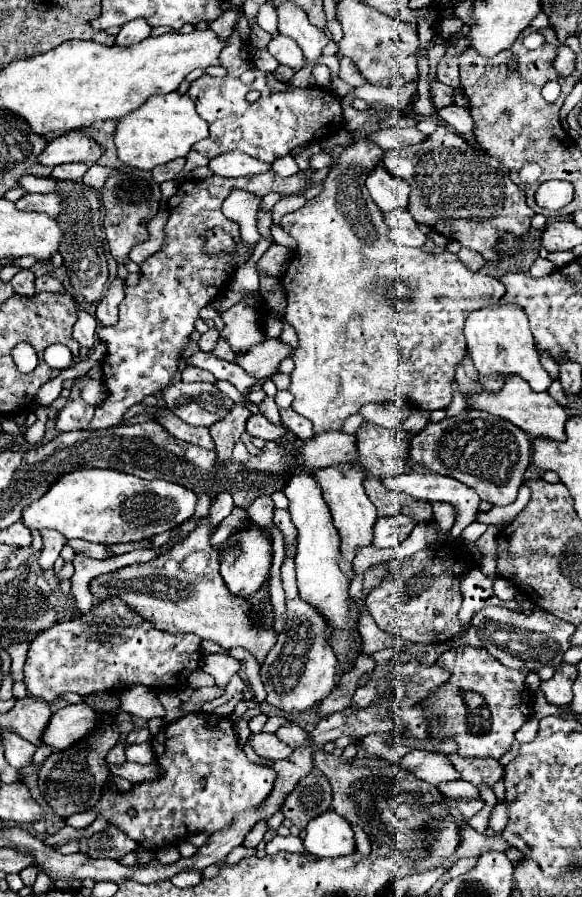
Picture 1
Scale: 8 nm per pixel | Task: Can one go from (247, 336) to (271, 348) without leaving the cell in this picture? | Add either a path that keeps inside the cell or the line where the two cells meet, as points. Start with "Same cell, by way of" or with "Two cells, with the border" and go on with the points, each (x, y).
Two cells, with the border (220, 338), (225, 339), (227, 344), (230, 344), (235, 354), (249, 353), (252, 347), (260, 345), (267, 338)

